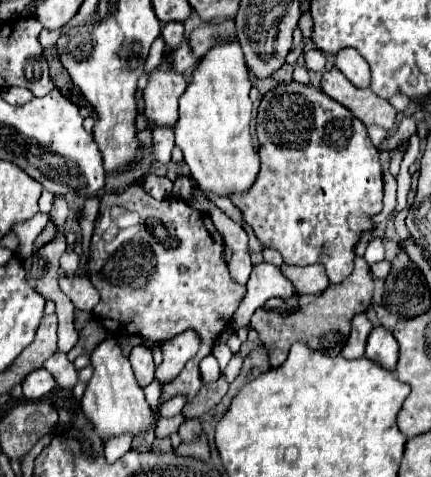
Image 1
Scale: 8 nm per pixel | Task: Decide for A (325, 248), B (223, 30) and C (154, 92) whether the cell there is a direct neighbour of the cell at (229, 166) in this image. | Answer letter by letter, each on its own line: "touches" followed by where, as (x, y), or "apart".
A: touches (254, 179)
B: touches (216, 41)
C: touches (178, 101)

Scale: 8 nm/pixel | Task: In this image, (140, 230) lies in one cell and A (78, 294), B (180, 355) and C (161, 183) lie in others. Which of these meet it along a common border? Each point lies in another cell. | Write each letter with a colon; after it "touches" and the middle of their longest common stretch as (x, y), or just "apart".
A: touches (96, 290)
B: touches (189, 358)
C: touches (153, 196)

